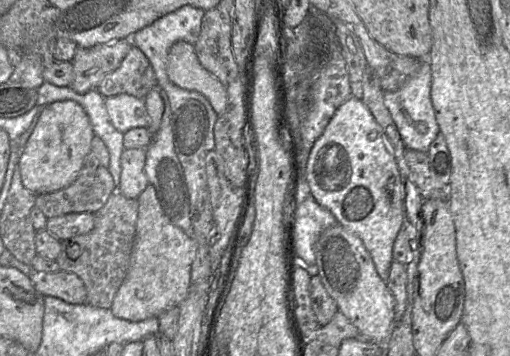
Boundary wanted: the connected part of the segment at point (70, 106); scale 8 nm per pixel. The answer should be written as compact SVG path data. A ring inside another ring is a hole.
M62 100L46 105L19 158L23 186L34 195L56 192L69 186L91 151L93 137L89 117L76 101Z

